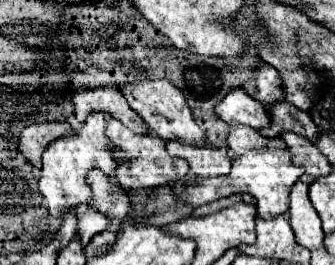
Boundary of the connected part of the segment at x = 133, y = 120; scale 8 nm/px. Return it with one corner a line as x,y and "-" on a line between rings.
113,87
81,89
73,93
73,103
75,103
75,117
79,123
83,123
89,113
107,113
119,119
133,133
151,133
147,123
129,107
119,89

